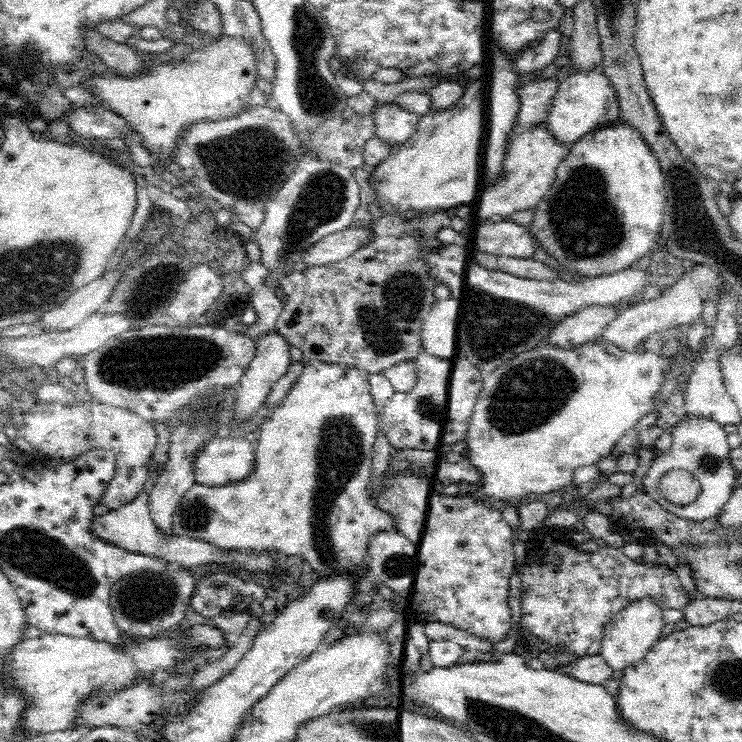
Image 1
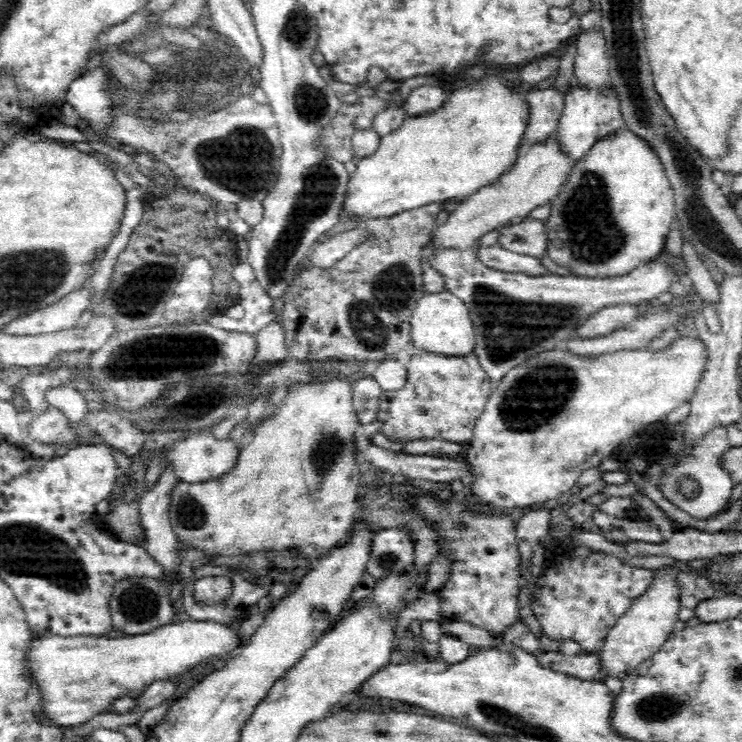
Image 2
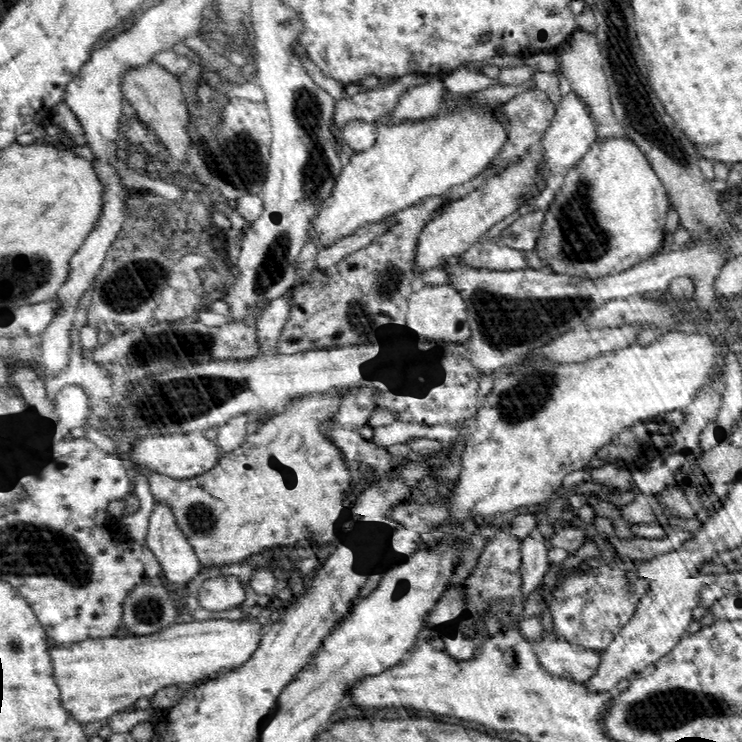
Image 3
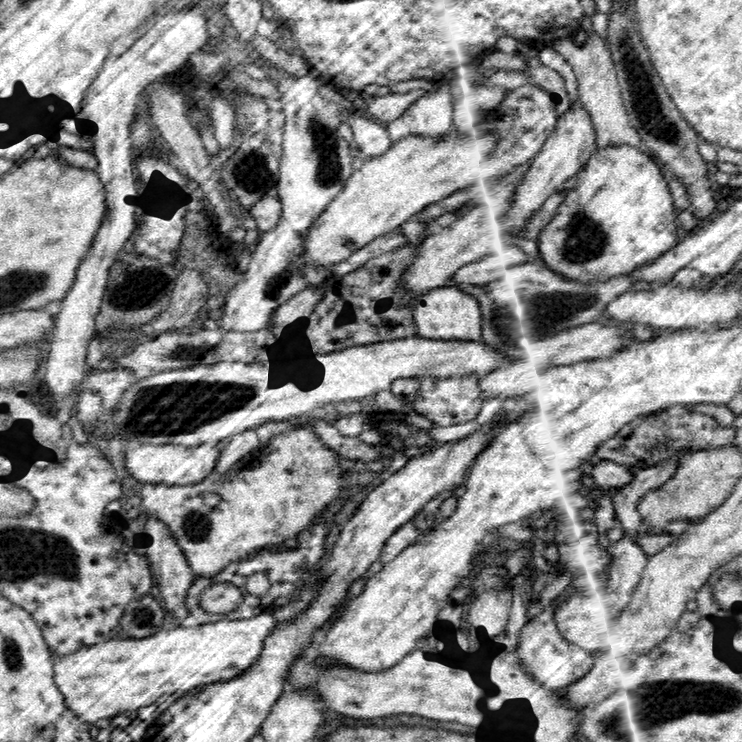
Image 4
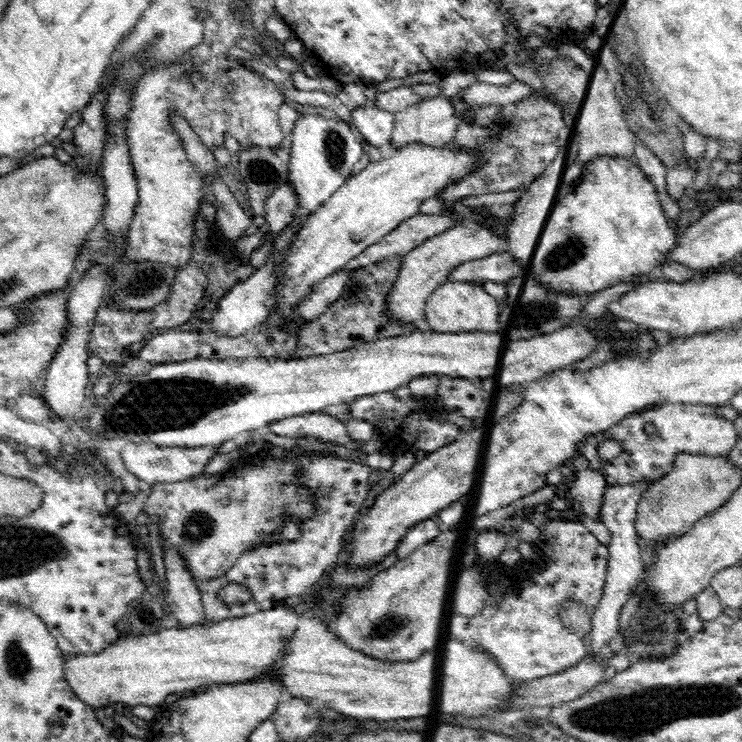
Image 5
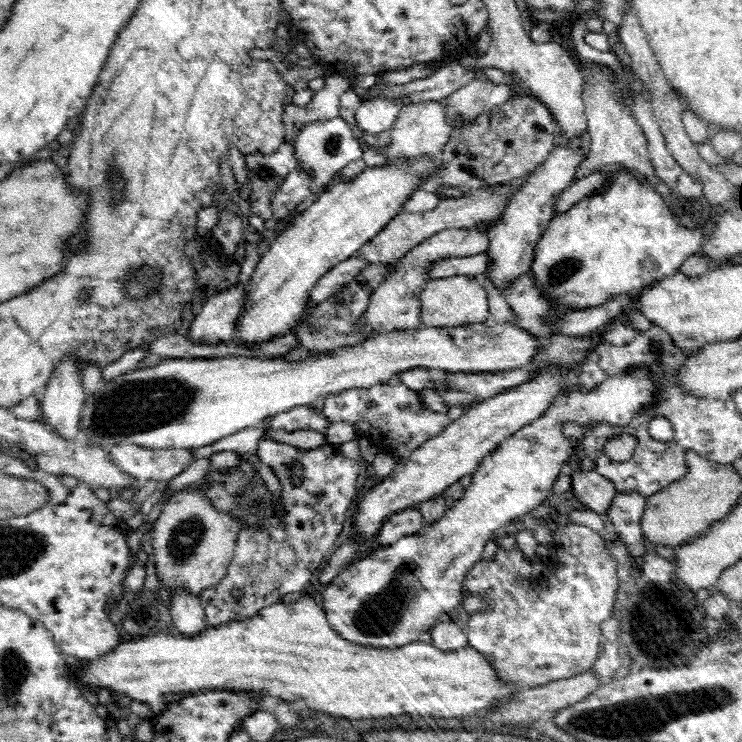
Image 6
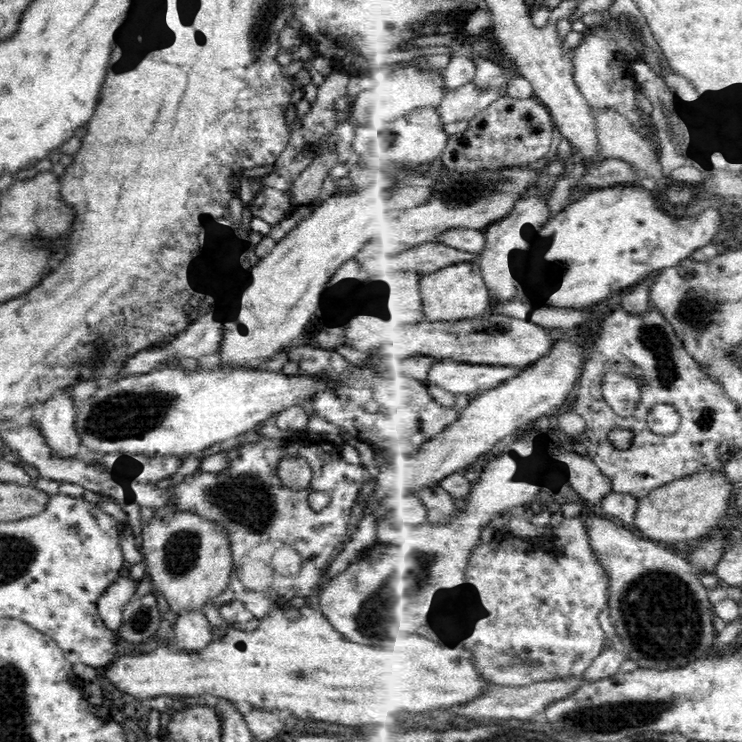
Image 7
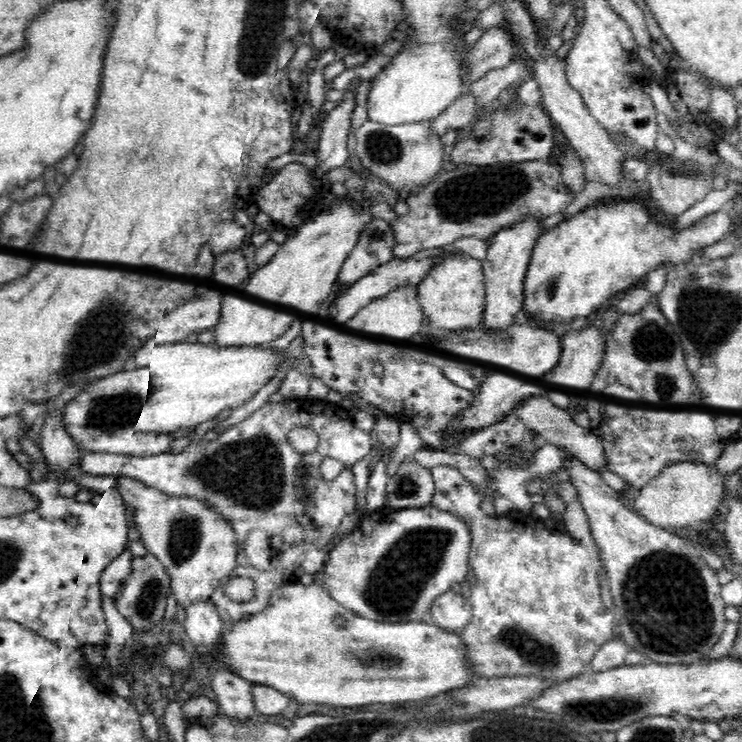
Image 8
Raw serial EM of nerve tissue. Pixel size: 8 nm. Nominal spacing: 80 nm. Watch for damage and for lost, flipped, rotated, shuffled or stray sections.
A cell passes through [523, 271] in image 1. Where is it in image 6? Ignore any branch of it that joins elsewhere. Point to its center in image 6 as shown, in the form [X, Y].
[477, 266]

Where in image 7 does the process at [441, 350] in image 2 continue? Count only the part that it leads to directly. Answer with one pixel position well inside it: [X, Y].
[456, 292]

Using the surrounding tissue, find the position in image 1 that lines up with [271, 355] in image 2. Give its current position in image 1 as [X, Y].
[281, 356]

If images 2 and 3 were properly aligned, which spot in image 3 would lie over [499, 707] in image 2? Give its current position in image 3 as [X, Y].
[506, 709]

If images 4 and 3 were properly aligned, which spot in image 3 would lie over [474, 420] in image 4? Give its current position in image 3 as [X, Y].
[466, 412]

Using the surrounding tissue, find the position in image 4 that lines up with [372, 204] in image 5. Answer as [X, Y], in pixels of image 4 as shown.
[367, 208]

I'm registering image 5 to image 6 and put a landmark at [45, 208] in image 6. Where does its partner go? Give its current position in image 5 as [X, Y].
[49, 209]

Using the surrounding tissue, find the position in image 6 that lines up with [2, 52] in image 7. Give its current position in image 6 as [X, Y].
[2, 47]

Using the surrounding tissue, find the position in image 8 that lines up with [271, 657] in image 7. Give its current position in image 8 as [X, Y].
[276, 637]

